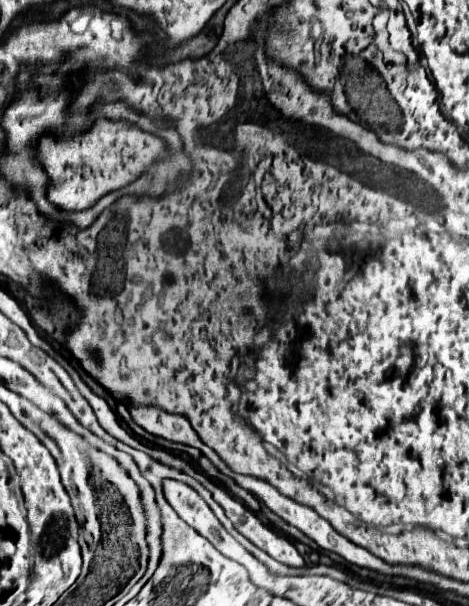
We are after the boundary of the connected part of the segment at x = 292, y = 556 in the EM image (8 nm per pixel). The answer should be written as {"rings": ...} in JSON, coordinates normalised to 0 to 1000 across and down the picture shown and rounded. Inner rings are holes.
{"rings":[[[358,749],[358,766],[362,769],[375,769],[380,776],[388,776],[388,779],[397,779],[401,785],[409,785],[409,789],[418,789],[431,802],[439,802],[448,812],[452,812],[452,822],[478,838],[478,845],[482,845],[482,851],[495,858],[495,865],[503,868],[503,875],[516,881],[516,884],[525,884],[542,901],[550,901],[554,908],[563,908],[563,911],[571,911],[580,921],[588,921],[593,927],[601,927],[601,931],[610,931],[610,934],[627,934],[627,937],[644,937],[648,934],[648,921],[640,917],[640,911],[627,904],[627,898],[618,894],[618,888],[603,883],[597,884],[584,875],[576,873],[567,866],[559,863],[559,860],[550,855],[550,851],[529,842],[516,828],[507,828],[503,822],[495,822],[478,805],[469,805],[465,799],[456,799],[443,785],[435,785],[435,782],[426,782],[418,772],[409,772],[397,759],[388,759],[388,756],[380,756],[380,752],[371,752],[371,749]]]}

